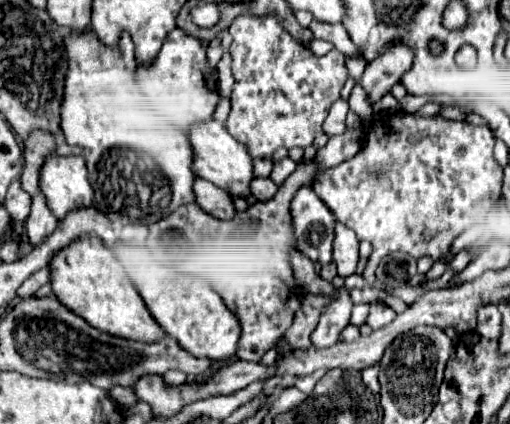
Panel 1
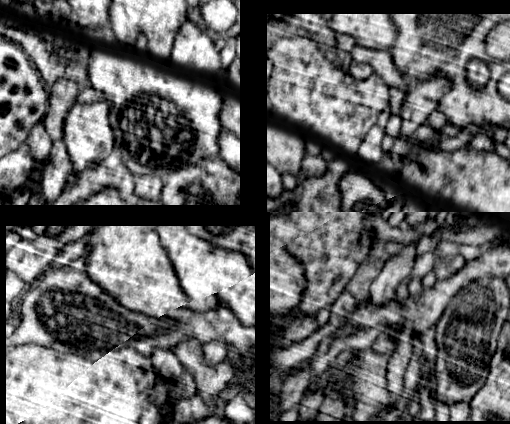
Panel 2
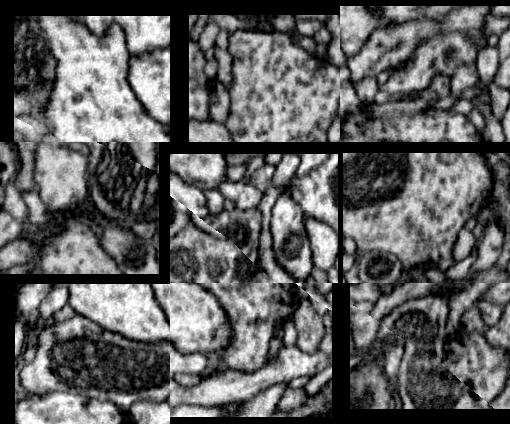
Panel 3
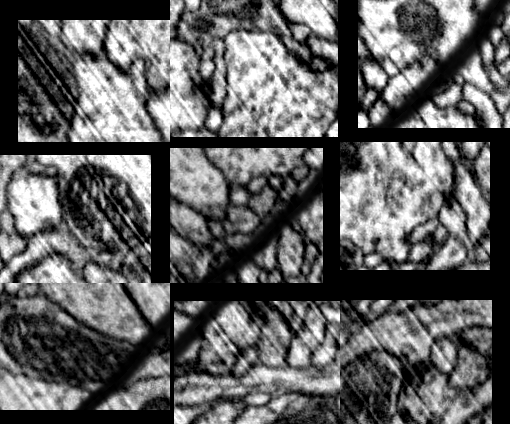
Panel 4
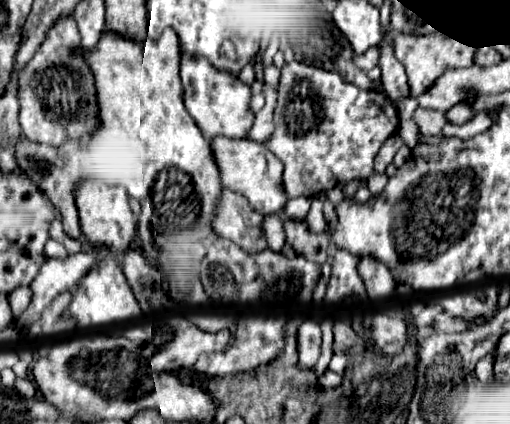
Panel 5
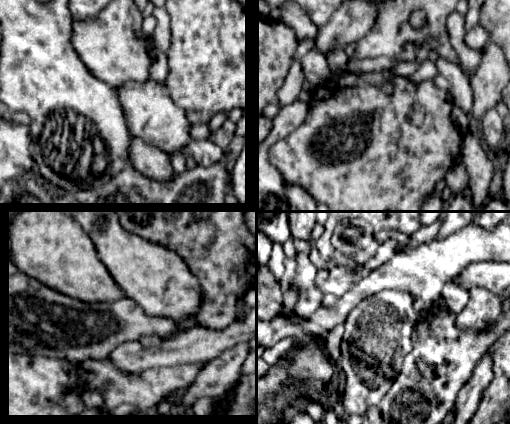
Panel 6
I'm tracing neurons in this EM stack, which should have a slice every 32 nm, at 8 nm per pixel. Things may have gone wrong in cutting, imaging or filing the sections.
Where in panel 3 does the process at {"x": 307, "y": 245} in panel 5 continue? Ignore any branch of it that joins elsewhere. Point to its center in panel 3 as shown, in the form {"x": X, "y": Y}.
{"x": 244, "y": 195}

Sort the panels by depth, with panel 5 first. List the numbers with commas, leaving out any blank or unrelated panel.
5, 3, 6, 4, 1, 2

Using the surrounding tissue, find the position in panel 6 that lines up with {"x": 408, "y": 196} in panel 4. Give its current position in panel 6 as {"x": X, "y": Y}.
{"x": 416, "y": 165}

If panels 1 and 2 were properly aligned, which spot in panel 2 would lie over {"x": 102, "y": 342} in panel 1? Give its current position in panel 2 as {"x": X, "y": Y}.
{"x": 129, "y": 321}

